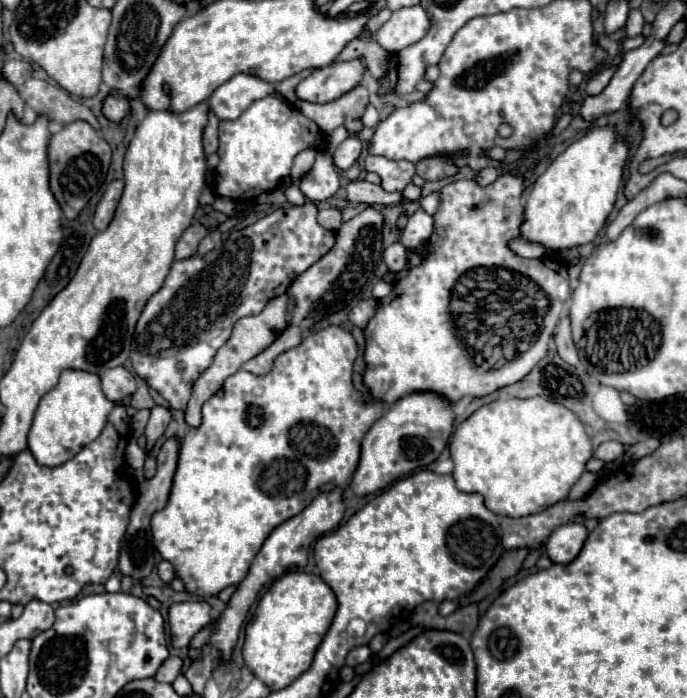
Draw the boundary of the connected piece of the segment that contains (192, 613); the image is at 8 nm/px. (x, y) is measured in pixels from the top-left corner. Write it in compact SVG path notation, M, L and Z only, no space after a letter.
M185 601L173 603L169 607L169 631L171 645L183 649L189 645L193 635L211 621L209 605L203 601Z

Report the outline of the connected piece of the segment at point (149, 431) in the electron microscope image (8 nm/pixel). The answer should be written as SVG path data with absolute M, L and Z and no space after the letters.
M155 405L151 409L151 417L149 417L149 423L147 423L147 429L145 429L145 435L147 435L147 445L149 449L155 445L155 441L165 433L167 425L171 421L171 411L161 407L161 405Z

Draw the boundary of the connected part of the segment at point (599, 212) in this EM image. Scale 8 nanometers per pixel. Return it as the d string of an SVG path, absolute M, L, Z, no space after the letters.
M597 127L571 143L535 181L523 209L521 237L551 251L591 243L613 209L617 189L623 181L627 145L619 141L611 127Z

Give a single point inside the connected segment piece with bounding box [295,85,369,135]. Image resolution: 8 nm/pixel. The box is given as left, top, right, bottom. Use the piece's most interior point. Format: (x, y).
(347, 110)

